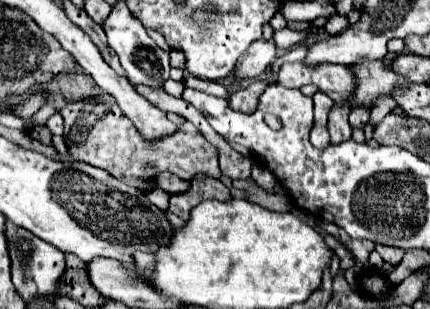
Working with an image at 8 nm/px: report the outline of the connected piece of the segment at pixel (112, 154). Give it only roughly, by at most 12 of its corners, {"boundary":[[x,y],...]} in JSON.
{"boundary":[[114,99],[60,109],[78,161],[132,187],[170,171],[216,179],[216,147],[188,121],[148,143]]}

